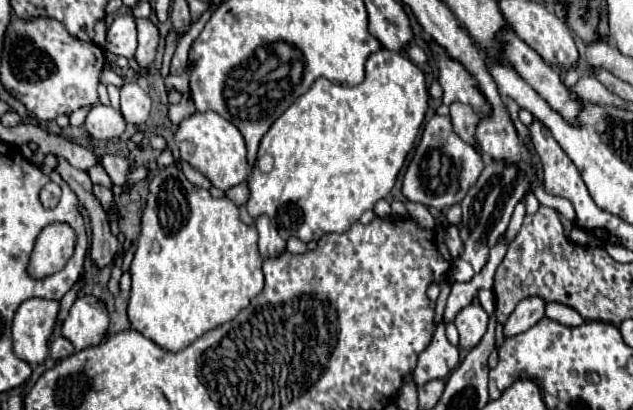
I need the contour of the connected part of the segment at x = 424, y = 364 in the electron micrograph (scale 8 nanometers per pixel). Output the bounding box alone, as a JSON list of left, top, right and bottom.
[414,323,459,387]

